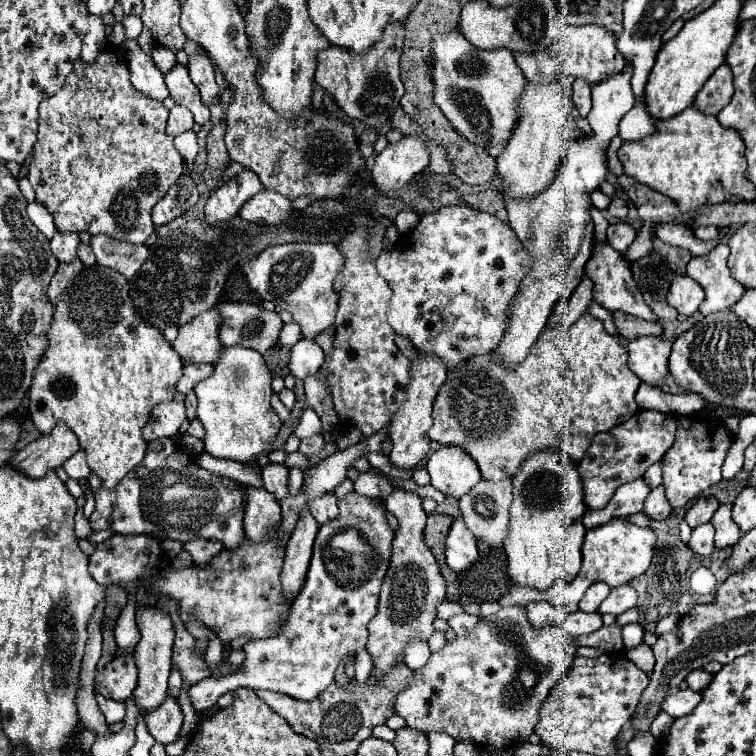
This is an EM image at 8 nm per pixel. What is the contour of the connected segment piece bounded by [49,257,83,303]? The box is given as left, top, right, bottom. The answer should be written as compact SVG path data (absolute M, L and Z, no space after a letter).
M75 257L73 261L69 261L69 263L59 263L59 269L57 269L57 273L53 275L51 285L49 285L49 299L51 299L51 303L57 301L57 295L75 279L75 275L77 275L81 269L83 269L83 263L81 263L77 257Z

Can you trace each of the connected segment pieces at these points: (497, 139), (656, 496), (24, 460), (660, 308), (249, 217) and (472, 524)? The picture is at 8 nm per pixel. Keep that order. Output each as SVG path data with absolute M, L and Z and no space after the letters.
M451 29L433 37L431 53L431 81L435 87L433 101L457 133L479 147L491 147L509 139L517 121L515 101L525 87L525 77L515 63L513 51L481 51L465 39L461 29Z
M659 485L655 487L647 499L645 499L645 509L643 509L651 519L667 519L673 511L669 499L665 499L665 487Z
M57 423L49 435L41 435L37 441L25 445L11 459L11 465L29 477L43 477L49 469L61 467L79 449L75 433L65 423Z
M653 251L637 261L631 263L631 271L633 271L633 279L637 283L637 289L641 291L645 303L651 307L651 311L659 317L659 319L677 319L677 309L673 309L667 303L667 291L673 283L675 277L675 269L671 265L671 261Z
M263 189L261 193L253 195L239 211L239 217L251 223L265 223L265 225L277 225L285 221L291 213L291 201L285 199L279 193Z
M481 479L461 497L461 511L467 529L491 547L501 547L507 535L509 505L513 499L511 489L511 481Z

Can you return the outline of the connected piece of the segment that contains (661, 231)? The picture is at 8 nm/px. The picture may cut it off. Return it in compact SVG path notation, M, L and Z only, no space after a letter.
M663 225L663 227L657 227L657 237L663 243L669 243L673 247L689 251L693 257L695 255L707 255L715 247L715 243L711 243L711 241L697 239L693 229L689 229L685 225Z

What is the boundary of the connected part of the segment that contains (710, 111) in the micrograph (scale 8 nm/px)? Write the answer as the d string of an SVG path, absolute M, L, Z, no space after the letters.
M723 63L703 85L695 97L695 105L705 115L717 115L733 97L733 73L727 63Z

